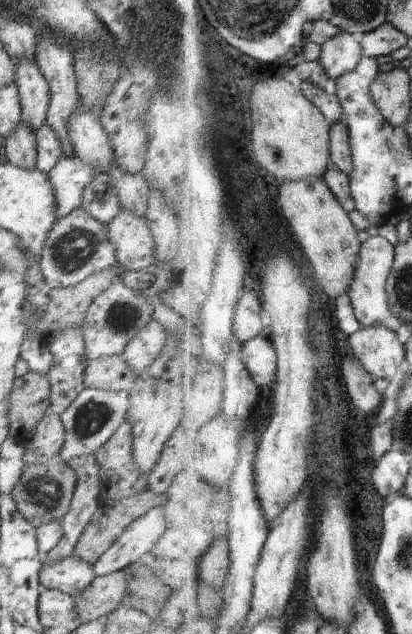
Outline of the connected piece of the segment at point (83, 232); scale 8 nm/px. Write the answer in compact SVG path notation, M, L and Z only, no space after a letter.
M81 206L54 223L40 254L40 272L48 289L76 286L91 274L114 266L117 266L117 258L108 240L108 225L94 220Z

